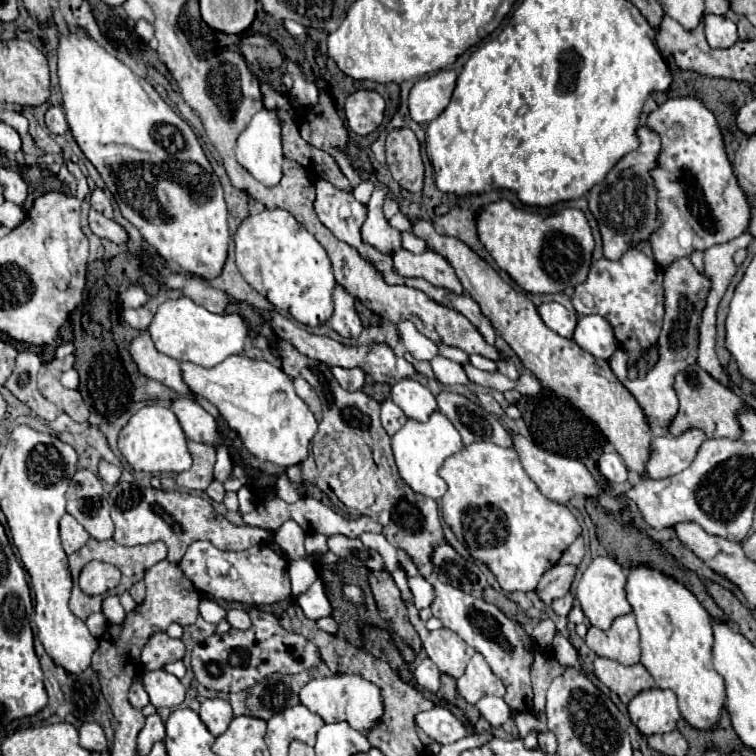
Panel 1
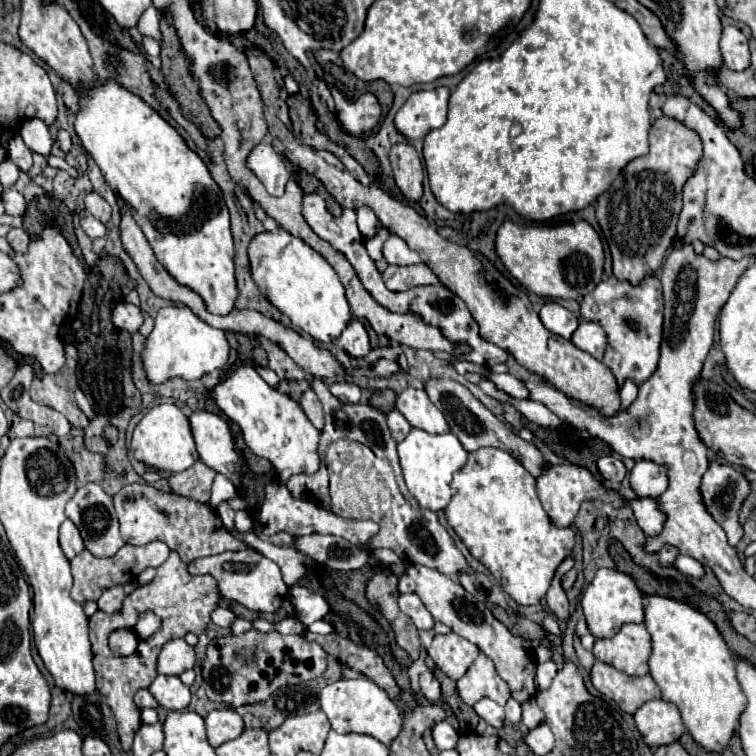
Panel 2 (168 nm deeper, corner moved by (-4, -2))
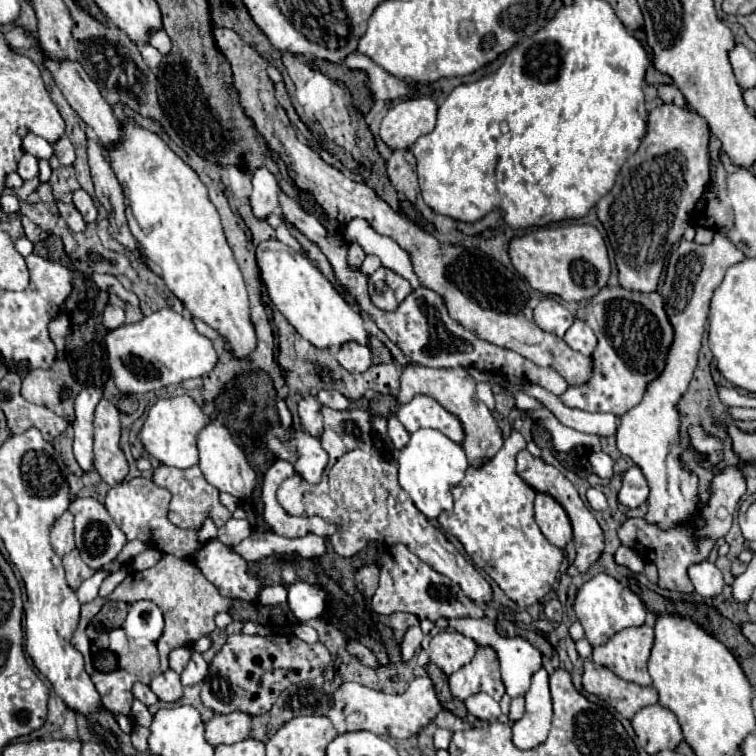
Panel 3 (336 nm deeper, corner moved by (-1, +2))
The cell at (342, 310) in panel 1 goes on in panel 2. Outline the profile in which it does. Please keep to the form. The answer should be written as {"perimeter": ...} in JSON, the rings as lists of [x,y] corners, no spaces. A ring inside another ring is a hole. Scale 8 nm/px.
{"perimeter":[[[353,318],[353,322],[343,330],[343,334],[337,340],[337,346],[343,348],[353,358],[363,358],[369,354],[371,350],[369,336],[357,318]]]}

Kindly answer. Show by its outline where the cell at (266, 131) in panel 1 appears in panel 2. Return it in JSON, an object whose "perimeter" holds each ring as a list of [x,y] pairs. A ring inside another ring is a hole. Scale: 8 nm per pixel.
{"perimeter":[[[259,144],[253,148],[247,160],[249,168],[255,172],[255,176],[263,182],[267,192],[271,196],[281,196],[285,192],[285,184],[289,182],[289,172],[283,164],[281,154],[273,150],[269,144]]]}

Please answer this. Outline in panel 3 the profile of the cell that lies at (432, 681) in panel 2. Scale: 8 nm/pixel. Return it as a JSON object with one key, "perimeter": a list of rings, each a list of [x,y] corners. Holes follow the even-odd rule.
{"perimeter":[[[416,676],[404,694],[384,694],[380,690],[366,688],[358,682],[344,682],[334,692],[334,706],[328,710],[328,718],[334,728],[342,732],[350,730],[368,730],[378,736],[394,736],[394,738],[410,738],[422,726],[430,724],[434,716],[442,710],[432,680],[428,676]]]}

